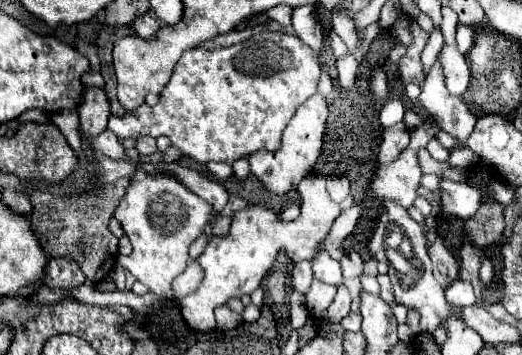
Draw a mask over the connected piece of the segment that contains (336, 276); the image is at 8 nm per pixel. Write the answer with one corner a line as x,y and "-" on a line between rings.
324,250
320,252
320,256
314,260
314,278
322,280
326,284
338,284
342,282
342,272
340,272
340,264
336,260
332,260

